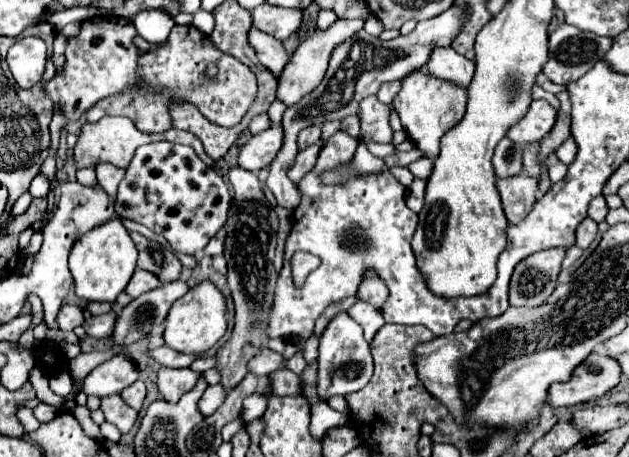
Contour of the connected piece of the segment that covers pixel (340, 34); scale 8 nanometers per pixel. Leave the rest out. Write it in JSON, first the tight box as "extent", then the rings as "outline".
{"extent":[277,19,365,107],"outline":[[[339,19],[335,21],[327,31],[317,29],[313,35],[309,35],[305,41],[301,41],[301,45],[297,47],[297,51],[291,55],[289,63],[285,65],[285,69],[279,75],[279,87],[277,87],[277,101],[281,101],[283,105],[291,107],[295,103],[299,103],[299,99],[303,99],[303,95],[309,95],[323,79],[325,71],[327,71],[327,63],[329,63],[329,55],[331,51],[345,39],[349,39],[351,35],[355,35],[357,31],[361,31],[365,25],[363,19]]]}

